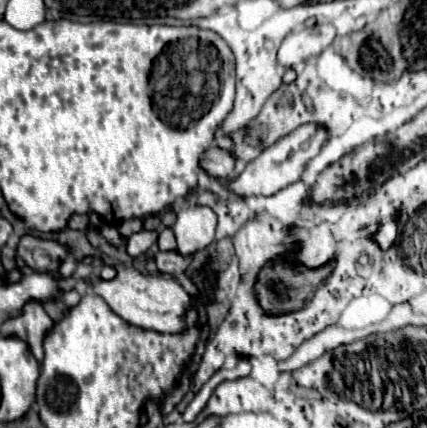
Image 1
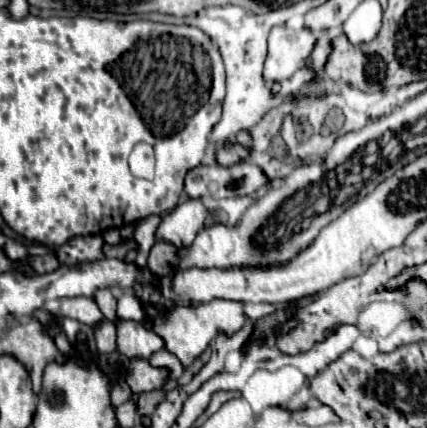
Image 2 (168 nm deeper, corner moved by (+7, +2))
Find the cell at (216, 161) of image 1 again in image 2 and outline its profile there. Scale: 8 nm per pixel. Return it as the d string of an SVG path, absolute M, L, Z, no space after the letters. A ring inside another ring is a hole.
M227 143L223 149L217 151L217 161L219 161L221 165L229 167L229 165L235 165L235 163L243 161L247 155L249 155L249 151L243 149L241 145L237 145L237 143Z

